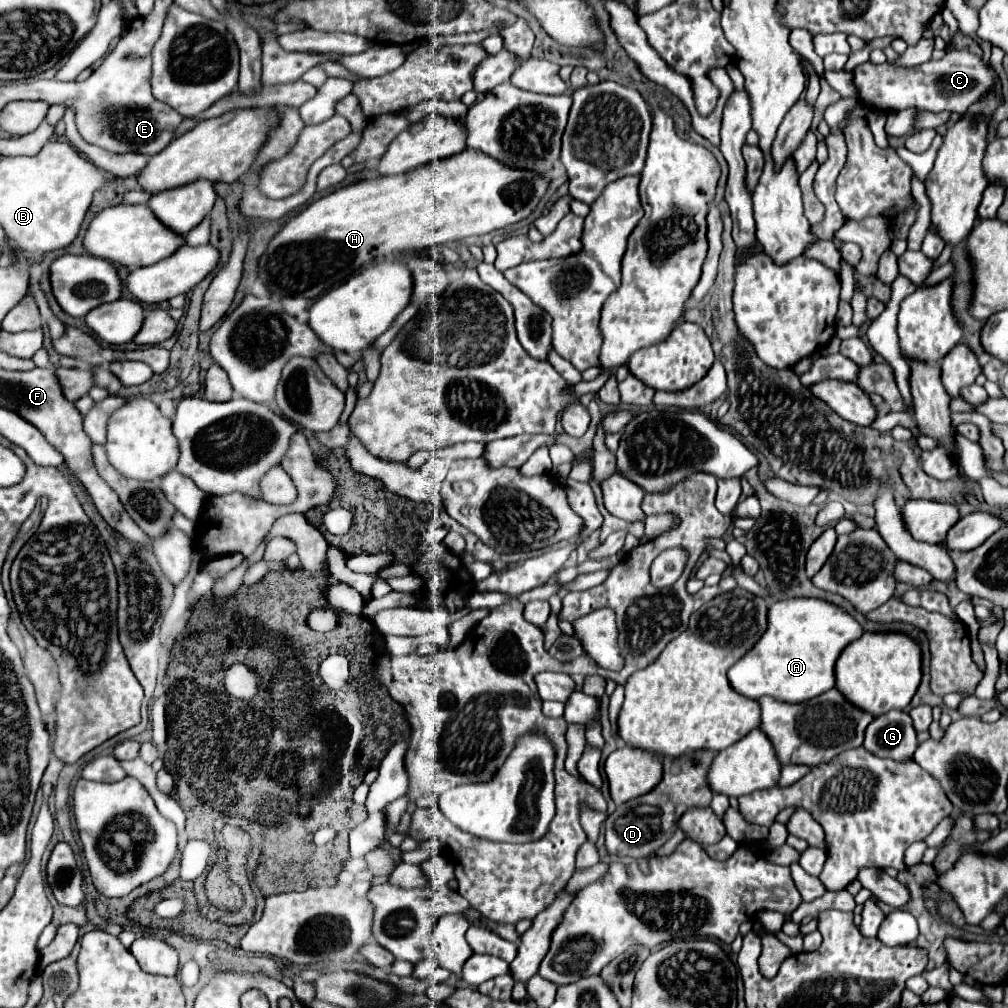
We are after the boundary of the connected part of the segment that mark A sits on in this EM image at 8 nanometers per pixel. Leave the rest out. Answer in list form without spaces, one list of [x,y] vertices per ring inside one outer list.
[[[792,598],[768,608],[768,628],[744,658],[730,670],[730,686],[752,700],[772,696],[778,702],[800,704],[834,688],[834,664],[840,652],[862,636],[860,624],[842,608],[814,598]]]

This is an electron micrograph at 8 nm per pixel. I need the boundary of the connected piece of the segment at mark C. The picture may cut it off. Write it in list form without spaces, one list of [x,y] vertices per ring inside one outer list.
[[[948,50],[944,58],[930,60],[916,68],[896,68],[892,64],[860,64],[854,68],[854,84],[858,88],[860,102],[872,110],[904,110],[904,108],[936,108],[934,112],[950,110],[956,114],[966,114],[968,108],[980,102],[996,86],[996,70],[984,62],[978,54],[968,50]]]

